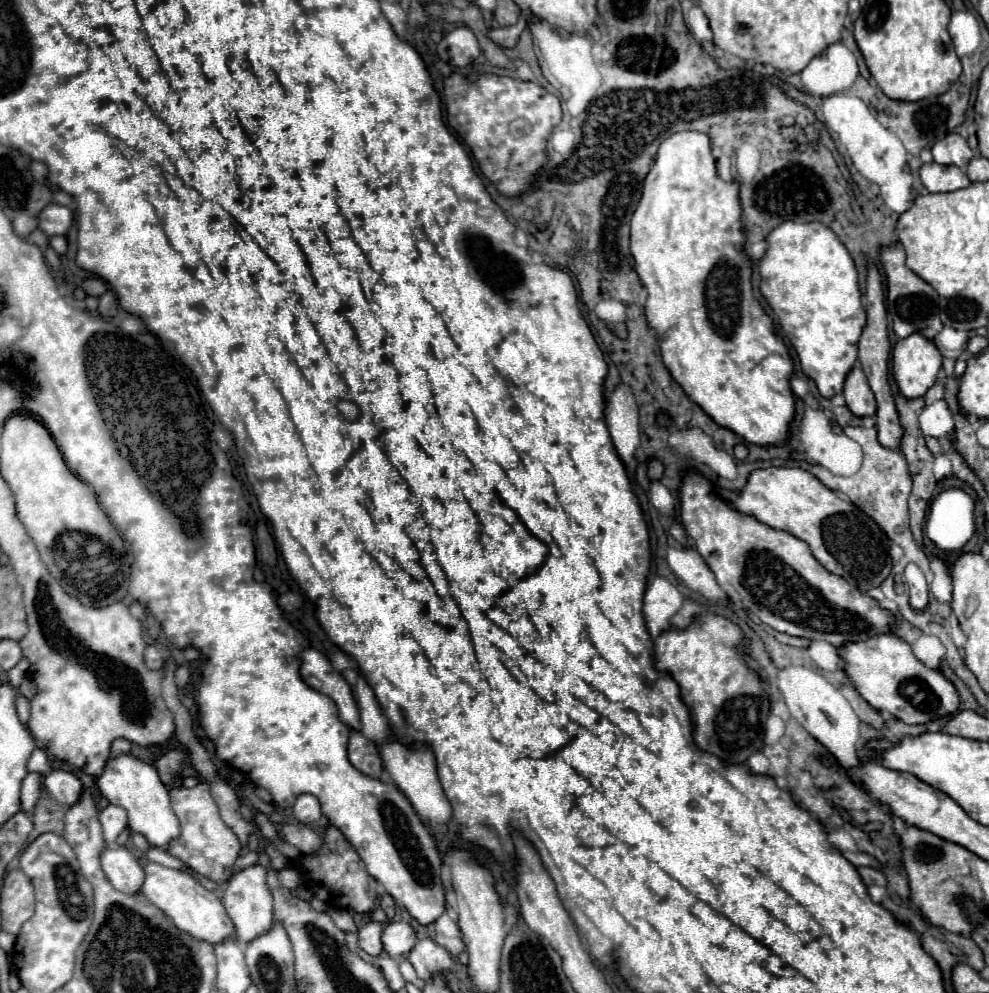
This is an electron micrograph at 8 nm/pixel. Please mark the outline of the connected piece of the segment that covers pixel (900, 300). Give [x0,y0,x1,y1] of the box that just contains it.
[880,242,944,340]

